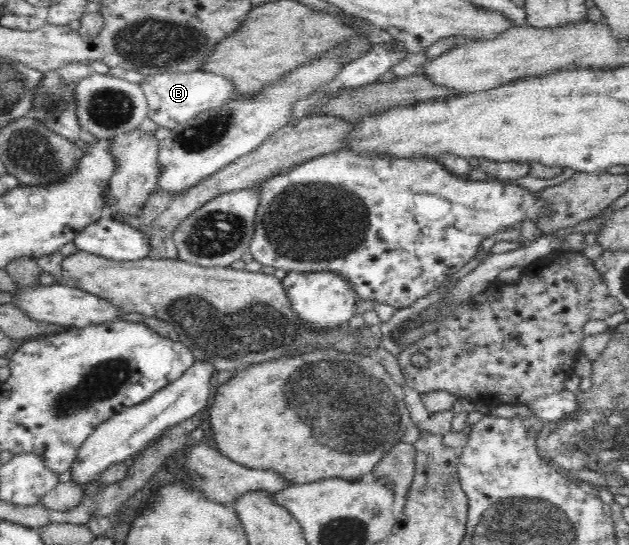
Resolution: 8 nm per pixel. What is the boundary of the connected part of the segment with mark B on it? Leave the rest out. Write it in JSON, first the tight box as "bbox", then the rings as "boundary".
{"bbox":[140,70,249,130],"boundary":[[[201,70],[181,73],[160,73],[157,75],[144,75],[140,81],[140,86],[145,93],[148,106],[148,117],[159,127],[165,127],[169,130],[175,129],[181,123],[195,119],[197,115],[211,111],[215,107],[227,105],[231,99],[237,99],[237,96],[249,96],[237,94],[234,85],[227,81],[222,75]]]}

